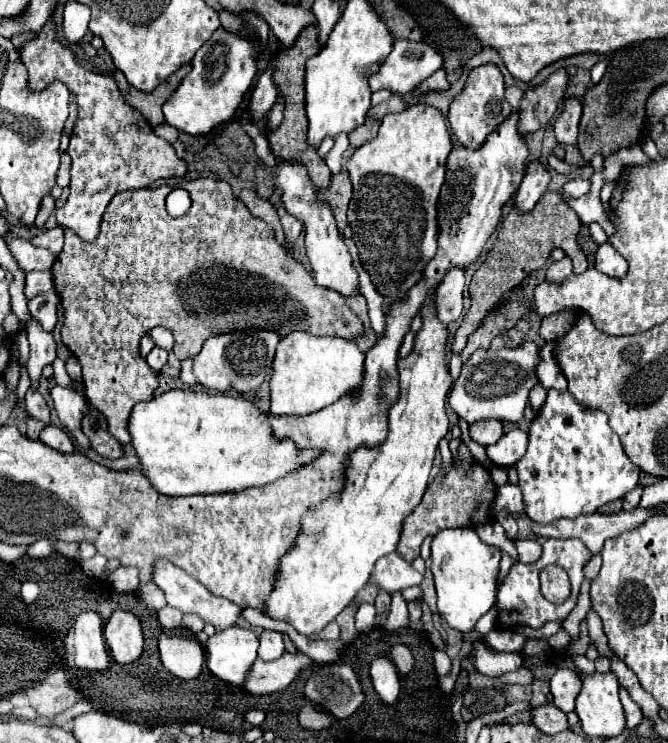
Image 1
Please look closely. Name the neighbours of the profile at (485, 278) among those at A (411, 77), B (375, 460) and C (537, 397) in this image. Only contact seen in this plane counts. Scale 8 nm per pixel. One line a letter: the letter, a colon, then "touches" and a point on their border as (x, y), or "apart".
A: apart
B: touches (449, 345)
C: apart

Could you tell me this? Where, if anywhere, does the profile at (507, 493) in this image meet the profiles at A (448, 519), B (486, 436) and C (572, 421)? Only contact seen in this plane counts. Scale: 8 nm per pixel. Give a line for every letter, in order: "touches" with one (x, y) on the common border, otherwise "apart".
A: touches (491, 502)
B: apart
C: touches (522, 498)

